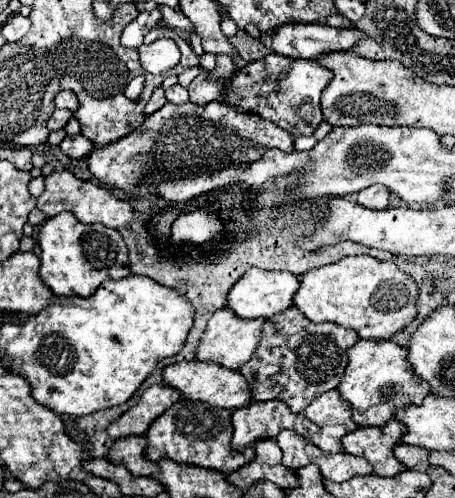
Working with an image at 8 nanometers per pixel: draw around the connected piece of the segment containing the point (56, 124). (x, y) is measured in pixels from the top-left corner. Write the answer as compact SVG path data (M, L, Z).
M54 110L54 114L52 114L50 120L48 120L48 130L50 130L50 132L52 132L52 130L62 130L62 128L68 124L70 118L72 118L72 112Z

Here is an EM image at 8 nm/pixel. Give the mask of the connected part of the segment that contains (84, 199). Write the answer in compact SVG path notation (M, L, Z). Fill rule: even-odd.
M68 170L52 172L50 176L44 178L44 182L46 182L46 190L38 198L36 208L42 210L48 218L52 218L52 216L56 216L56 214L66 210L66 212L72 212L82 224L96 224L96 222L100 222L100 224L104 224L108 228L120 228L120 226L126 226L126 224L134 222L134 212L132 212L128 202L118 200L106 188L98 188L92 182L78 180Z

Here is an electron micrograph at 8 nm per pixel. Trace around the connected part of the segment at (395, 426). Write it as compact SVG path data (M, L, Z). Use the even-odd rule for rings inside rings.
M390 420L386 428L356 428L342 438L342 446L344 452L366 458L372 464L374 474L396 476L404 470L404 464L394 458L392 450L400 442L402 434L404 424Z

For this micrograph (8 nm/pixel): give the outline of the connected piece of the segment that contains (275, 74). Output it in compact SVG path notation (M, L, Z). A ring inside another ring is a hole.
M266 54L256 62L238 68L228 82L224 82L220 102L234 106L236 112L256 114L272 120L292 136L312 136L322 122L320 94L332 80L332 72L318 66L316 60L292 60L280 54Z

